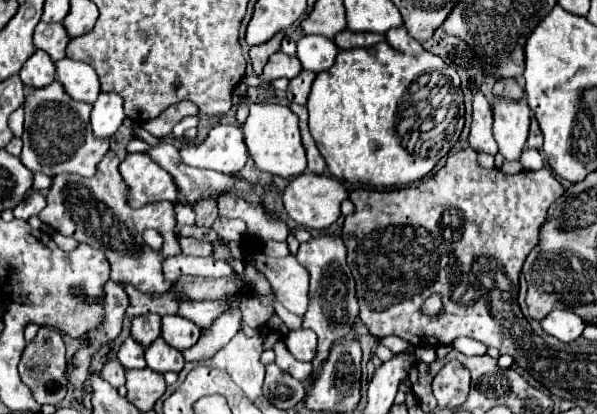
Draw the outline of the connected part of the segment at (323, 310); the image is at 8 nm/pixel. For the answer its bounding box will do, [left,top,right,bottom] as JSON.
[297,235,359,371]

